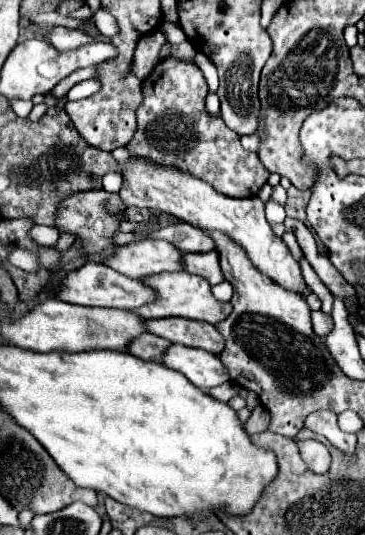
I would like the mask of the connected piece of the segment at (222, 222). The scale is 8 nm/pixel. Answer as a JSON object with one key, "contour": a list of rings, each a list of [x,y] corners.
{"contour":[[[129,159],[127,165],[121,165],[123,173],[123,189],[119,193],[121,207],[119,211],[125,211],[129,207],[147,207],[147,209],[161,209],[165,213],[171,213],[191,225],[197,225],[205,231],[221,231],[233,241],[237,241],[239,247],[245,249],[247,257],[253,261],[253,265],[267,275],[271,281],[279,283],[281,287],[303,293],[307,289],[305,279],[301,275],[301,267],[283,243],[281,237],[275,237],[271,231],[267,219],[265,219],[265,205],[259,197],[247,197],[247,199],[229,199],[227,195],[221,195],[209,187],[209,183],[195,179],[189,173],[183,173],[175,167],[151,167],[143,161]]]}

